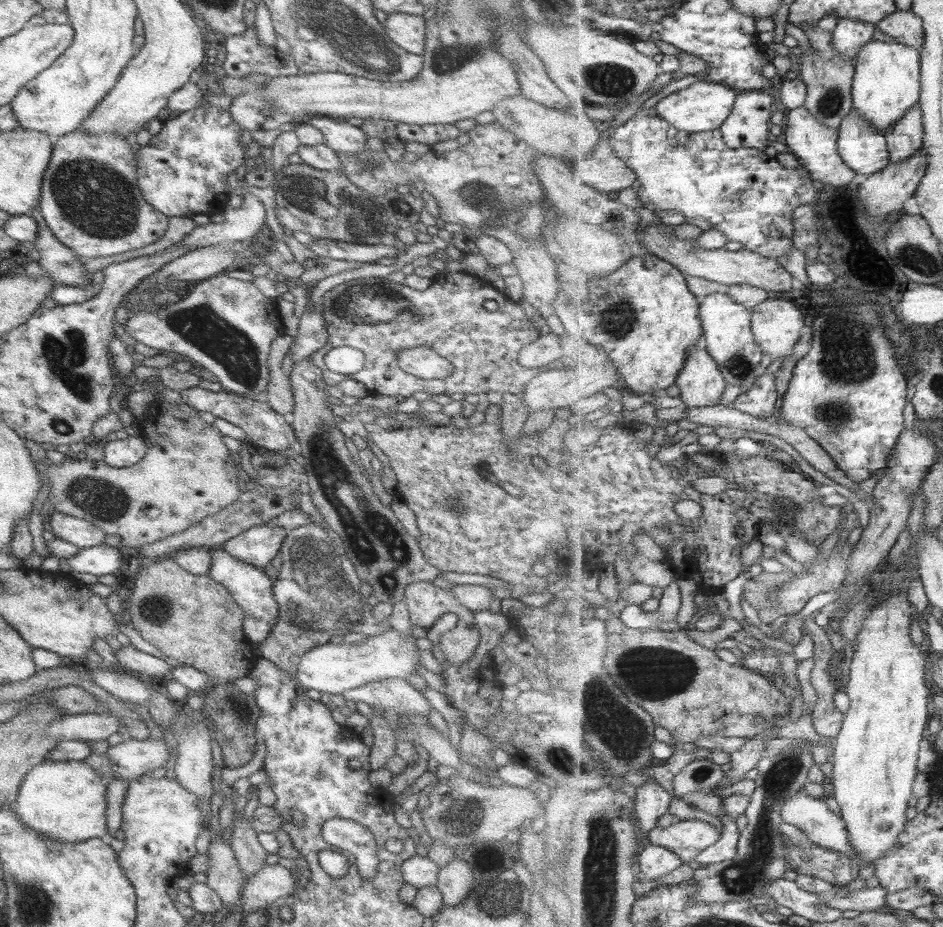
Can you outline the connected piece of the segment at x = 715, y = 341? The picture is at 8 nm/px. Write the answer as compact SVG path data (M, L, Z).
M725 291L702 297L699 304L699 318L702 319L704 330L701 346L719 364L727 383L742 388L743 393L750 391L762 373L764 353L752 332L753 314L754 310L737 303Z

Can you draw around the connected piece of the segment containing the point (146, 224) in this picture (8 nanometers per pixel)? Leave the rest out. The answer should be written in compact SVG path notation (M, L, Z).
M79 129L52 140L51 156L42 174L39 204L35 209L63 246L82 259L105 258L147 246L164 233L168 217L145 202L136 186L135 144L129 145L119 133L90 135Z

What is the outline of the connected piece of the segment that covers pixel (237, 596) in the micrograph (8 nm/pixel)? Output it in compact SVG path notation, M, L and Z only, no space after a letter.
M215 547L209 551L211 560L206 574L211 580L218 582L219 586L223 586L235 604L243 611L242 631L249 642L260 643L270 633L278 615L277 603L271 593L272 581L265 575L263 569L238 561L221 548Z

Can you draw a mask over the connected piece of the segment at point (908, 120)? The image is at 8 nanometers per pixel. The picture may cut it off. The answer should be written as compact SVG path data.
M918 103L886 134L891 160L896 163L913 157L923 148L925 133L922 104Z

